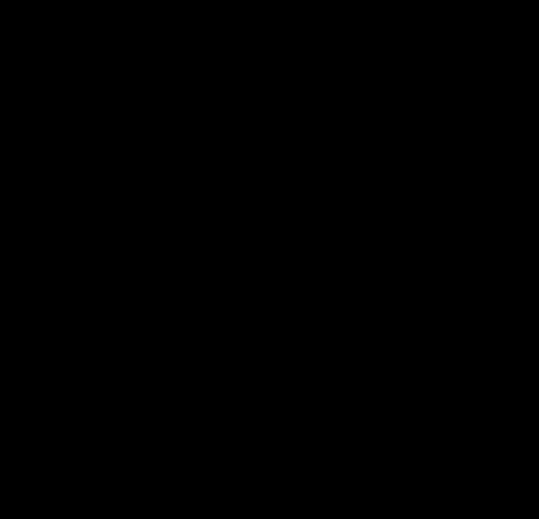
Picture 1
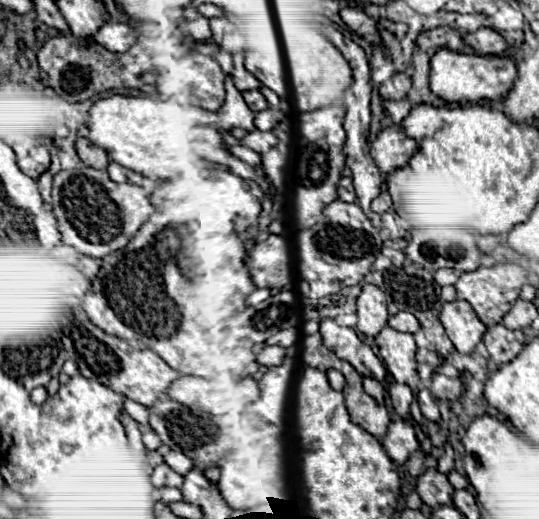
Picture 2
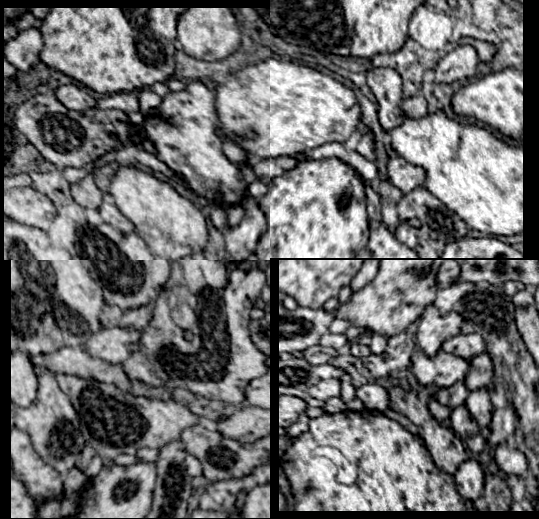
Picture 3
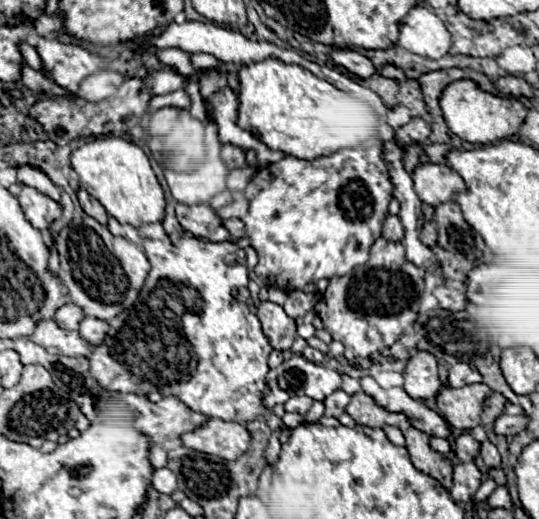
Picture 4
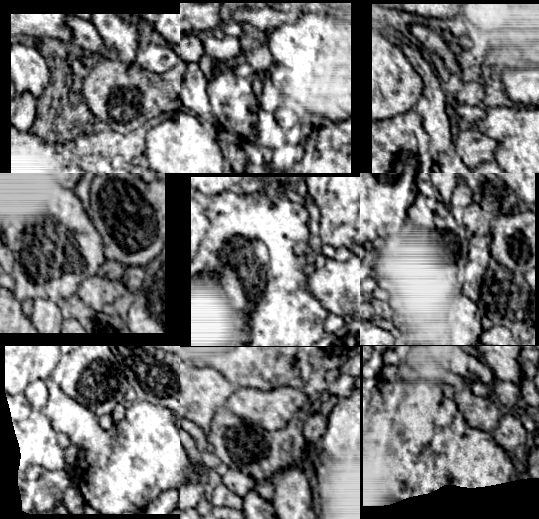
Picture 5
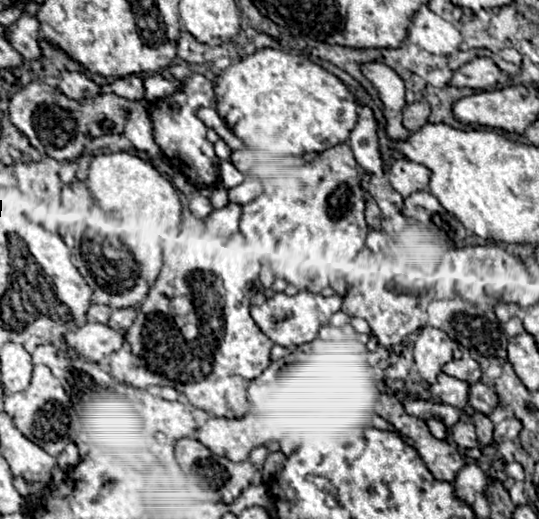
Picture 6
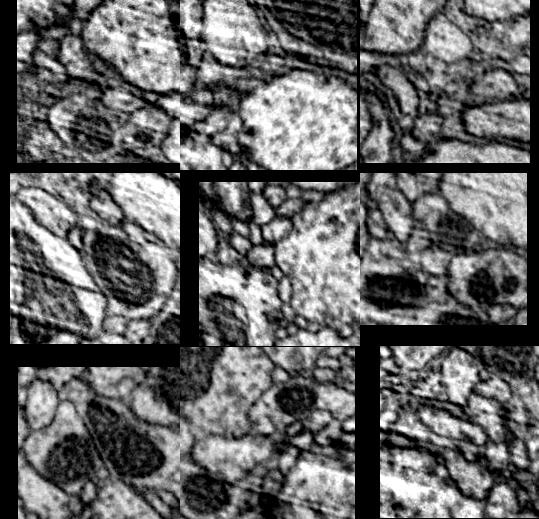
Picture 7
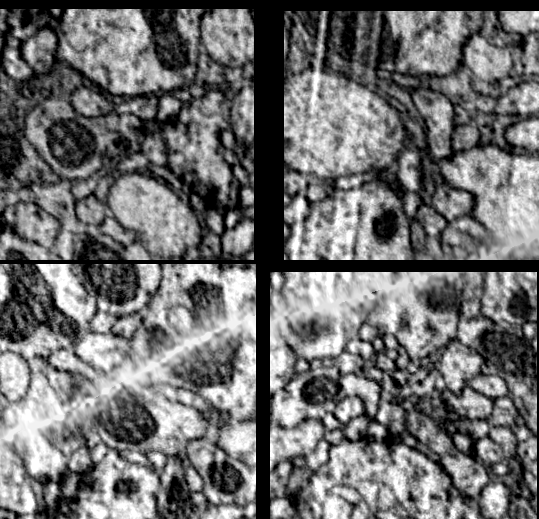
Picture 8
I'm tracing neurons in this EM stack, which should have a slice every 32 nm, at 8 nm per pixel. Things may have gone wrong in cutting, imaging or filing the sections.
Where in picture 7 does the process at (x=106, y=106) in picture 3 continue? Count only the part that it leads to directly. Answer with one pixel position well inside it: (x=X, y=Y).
(x=174, y=104)

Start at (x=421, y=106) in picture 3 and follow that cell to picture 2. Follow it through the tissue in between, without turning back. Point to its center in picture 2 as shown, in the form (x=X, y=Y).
(x=398, y=87)

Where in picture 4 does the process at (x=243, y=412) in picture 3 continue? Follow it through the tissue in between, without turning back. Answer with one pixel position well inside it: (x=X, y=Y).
(x=222, y=439)

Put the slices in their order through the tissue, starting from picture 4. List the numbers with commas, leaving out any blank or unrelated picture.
4, 2, 5, 7, 6, 8, 3

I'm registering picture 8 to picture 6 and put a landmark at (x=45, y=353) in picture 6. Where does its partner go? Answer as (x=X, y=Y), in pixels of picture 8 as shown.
(x=43, y=362)

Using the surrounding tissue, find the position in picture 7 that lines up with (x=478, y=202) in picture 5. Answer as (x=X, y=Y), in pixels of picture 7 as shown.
(x=437, y=244)

